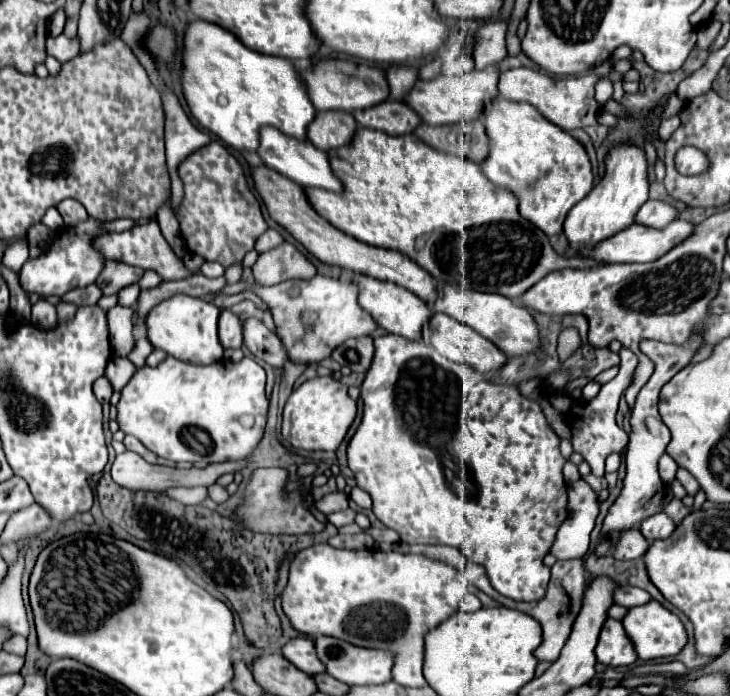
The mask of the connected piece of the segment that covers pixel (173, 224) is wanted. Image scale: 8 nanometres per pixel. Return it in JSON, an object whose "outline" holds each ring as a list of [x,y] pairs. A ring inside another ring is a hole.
{"outline":[[[171,197],[163,203],[163,209],[159,209],[157,213],[157,221],[159,221],[159,227],[163,231],[163,237],[167,239],[167,243],[173,247],[173,251],[183,257],[187,251],[185,251],[185,245],[181,241],[181,235],[179,235],[179,223],[175,219],[175,213],[171,209]]]}

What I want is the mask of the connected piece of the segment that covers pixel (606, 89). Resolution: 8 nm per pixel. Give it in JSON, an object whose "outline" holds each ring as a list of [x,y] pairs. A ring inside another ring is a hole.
{"outline":[[[599,81],[599,83],[595,85],[595,101],[597,101],[599,107],[603,107],[603,105],[611,99],[611,95],[613,95],[613,85],[611,85],[611,81]]]}

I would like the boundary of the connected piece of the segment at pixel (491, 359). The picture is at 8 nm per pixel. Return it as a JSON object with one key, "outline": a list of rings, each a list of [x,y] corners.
{"outline":[[[433,313],[433,319],[427,323],[427,329],[423,329],[423,339],[433,349],[437,349],[441,355],[445,355],[447,359],[457,361],[457,363],[467,363],[481,373],[497,371],[507,361],[505,353],[495,349],[495,345],[491,345],[491,341],[487,341],[483,335],[475,333],[469,325],[463,325],[463,323],[455,321],[453,317],[447,317],[443,313]]]}

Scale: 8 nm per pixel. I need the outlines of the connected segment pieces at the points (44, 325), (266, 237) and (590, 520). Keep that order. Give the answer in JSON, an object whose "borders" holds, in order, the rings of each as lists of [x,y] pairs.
{"borders":[[[[39,299],[35,305],[33,305],[33,317],[31,317],[31,323],[39,329],[51,329],[51,325],[55,325],[57,317],[55,317],[55,305]]],[[[269,229],[269,231],[265,231],[265,233],[257,239],[255,251],[257,251],[257,253],[265,253],[265,251],[275,249],[279,243],[283,243],[283,237],[281,237],[275,229]]],[[[575,481],[567,487],[569,503],[567,511],[571,513],[559,527],[557,539],[551,547],[551,553],[557,559],[575,559],[583,557],[589,549],[589,537],[599,515],[597,493],[583,481]]]]}

